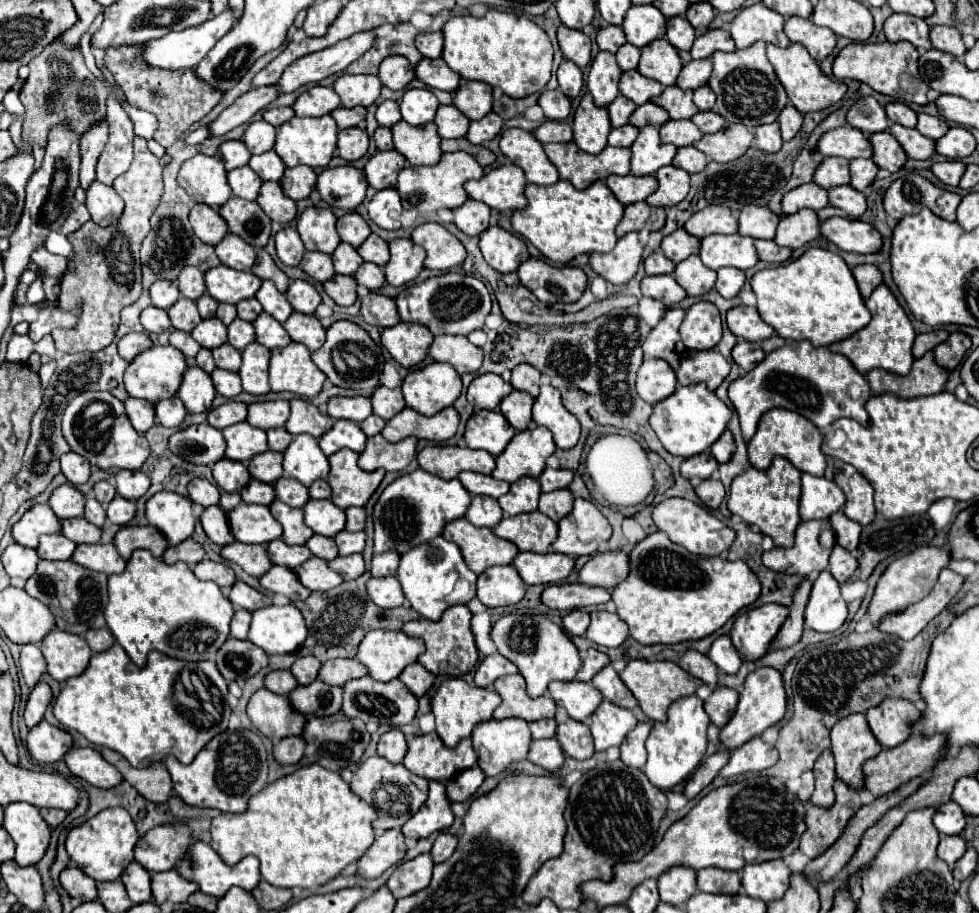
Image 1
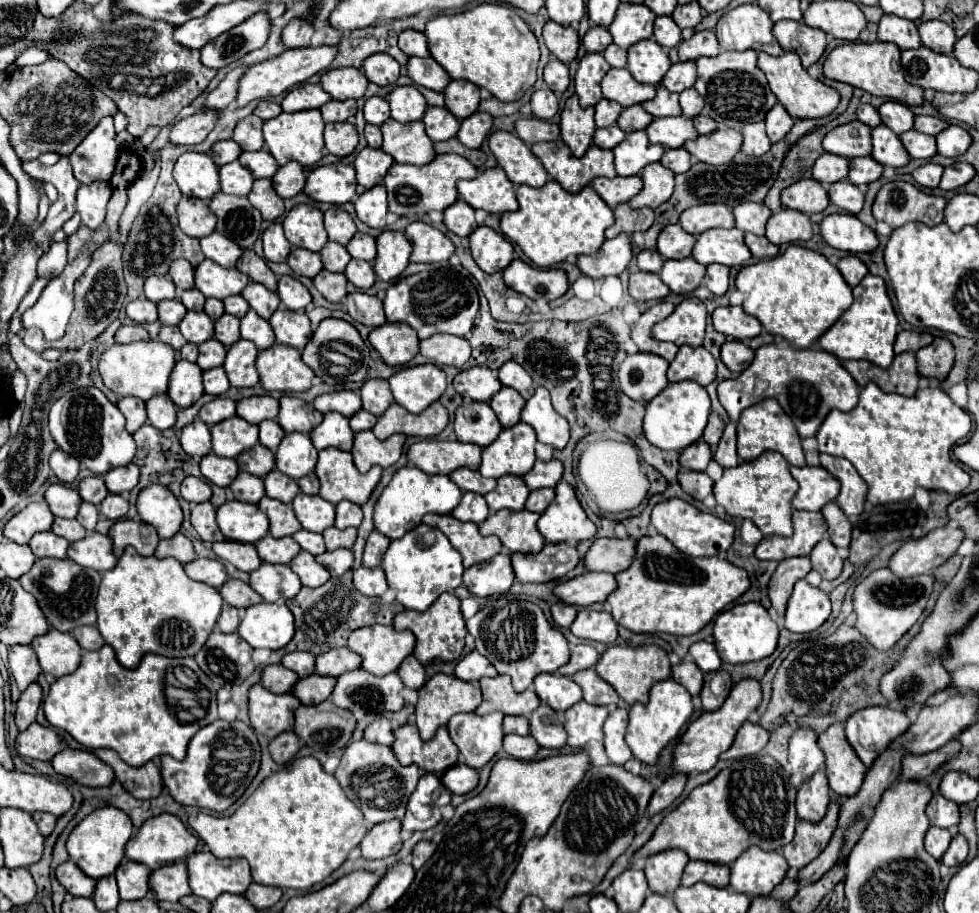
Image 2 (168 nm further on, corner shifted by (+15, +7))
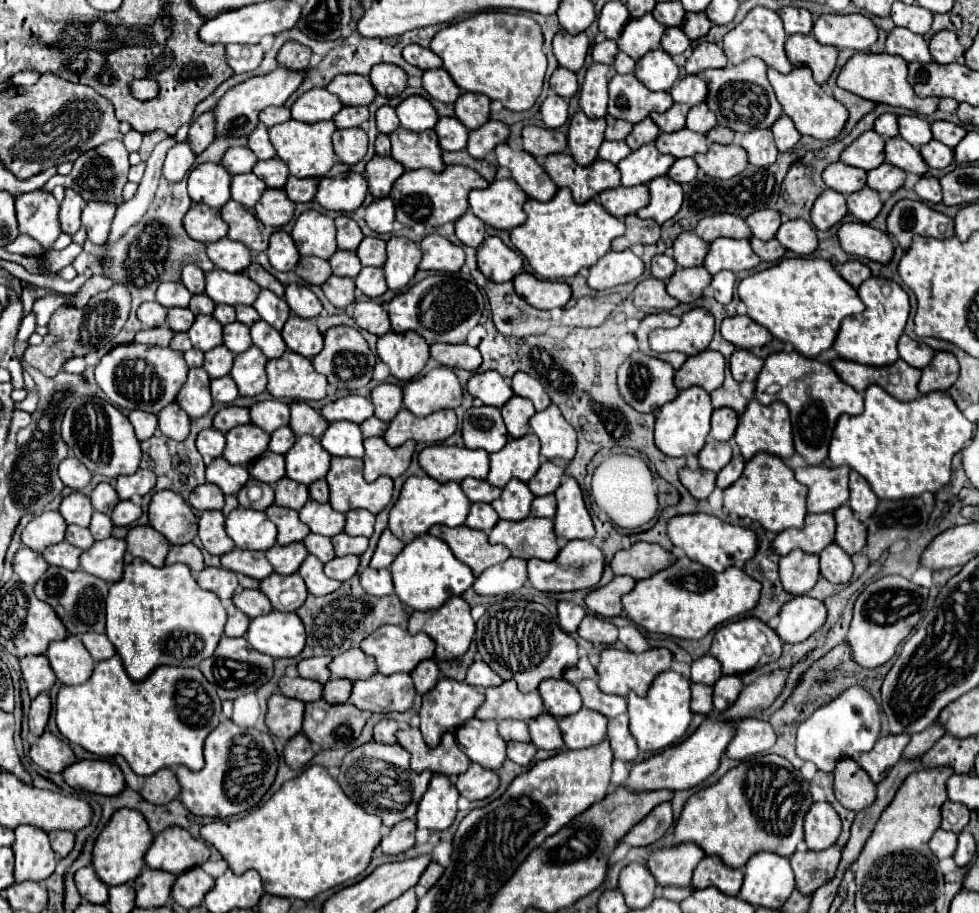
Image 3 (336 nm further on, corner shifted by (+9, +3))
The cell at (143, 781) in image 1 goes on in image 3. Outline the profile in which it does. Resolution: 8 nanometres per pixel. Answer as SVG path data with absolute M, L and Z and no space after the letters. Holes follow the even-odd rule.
M114 757L114 761L120 765L120 769L126 777L126 785L154 805L166 805L166 803L174 801L176 795L180 793L176 775L170 769L160 769L158 773L154 773L150 777L138 777L130 769L130 765L126 765L124 757Z

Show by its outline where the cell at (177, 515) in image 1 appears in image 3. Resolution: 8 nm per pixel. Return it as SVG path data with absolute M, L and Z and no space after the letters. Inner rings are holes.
M158 491L150 501L150 525L172 545L190 543L198 533L198 519L190 505L174 491Z

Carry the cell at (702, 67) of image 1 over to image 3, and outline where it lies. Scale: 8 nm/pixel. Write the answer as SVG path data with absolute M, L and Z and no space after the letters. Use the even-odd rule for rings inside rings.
M688 75L680 81L676 81L670 91L674 103L686 103L690 107L706 101L706 93L708 93L706 81L702 81L698 75Z

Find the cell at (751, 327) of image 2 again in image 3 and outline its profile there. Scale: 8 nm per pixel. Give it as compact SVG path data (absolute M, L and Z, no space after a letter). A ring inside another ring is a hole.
M734 315L722 321L722 337L732 343L738 349L752 349L752 347L764 347L772 341L772 335L768 329L752 321L748 315Z

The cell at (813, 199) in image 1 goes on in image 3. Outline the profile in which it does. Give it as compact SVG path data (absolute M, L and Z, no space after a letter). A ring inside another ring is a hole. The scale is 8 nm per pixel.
M826 189L814 203L812 207L812 223L816 229L820 231L828 231L834 225L838 225L844 215L848 213L846 207L846 195L834 191L834 189Z

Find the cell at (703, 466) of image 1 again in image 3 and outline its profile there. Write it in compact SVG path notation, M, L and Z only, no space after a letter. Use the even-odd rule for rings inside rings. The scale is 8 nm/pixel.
M708 439L706 445L702 447L702 451L698 453L700 459L700 467L718 473L722 467L726 467L732 459L732 447L728 441L714 441Z

